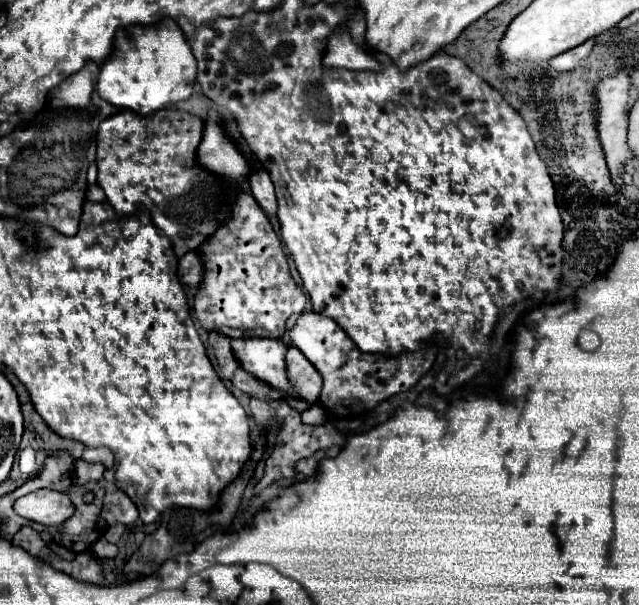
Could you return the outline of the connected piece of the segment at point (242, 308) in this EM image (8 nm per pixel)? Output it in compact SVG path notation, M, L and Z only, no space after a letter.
M239 193L235 199L235 209L231 209L231 217L197 249L203 265L205 277L199 285L199 293L195 295L195 315L207 331L217 331L223 335L275 335L277 339L283 337L287 331L287 319L293 313L301 313L307 297L295 285L289 263L283 253L281 241L273 231L271 221L265 217L257 201L249 193Z

